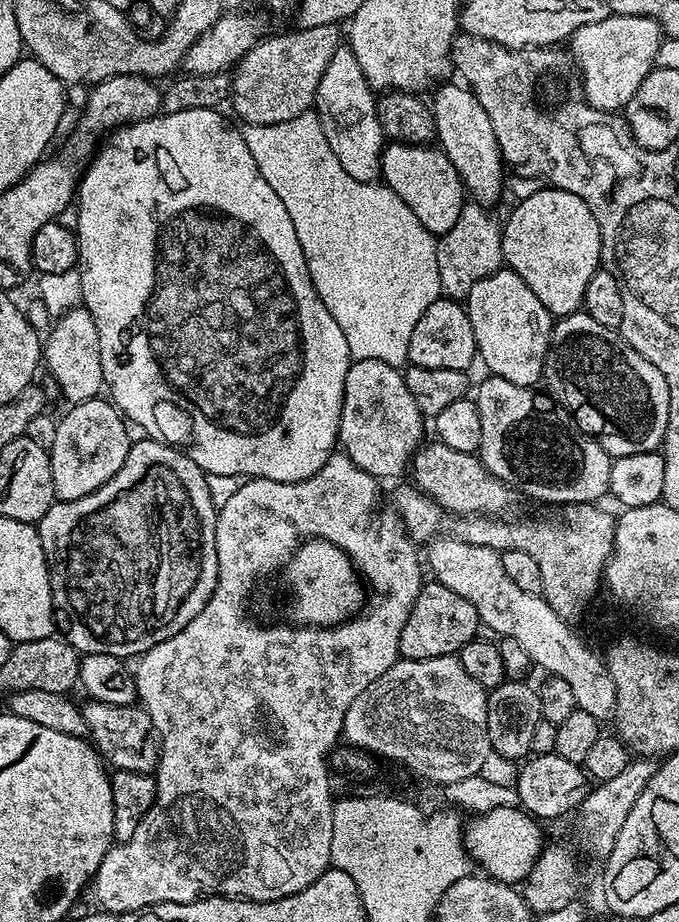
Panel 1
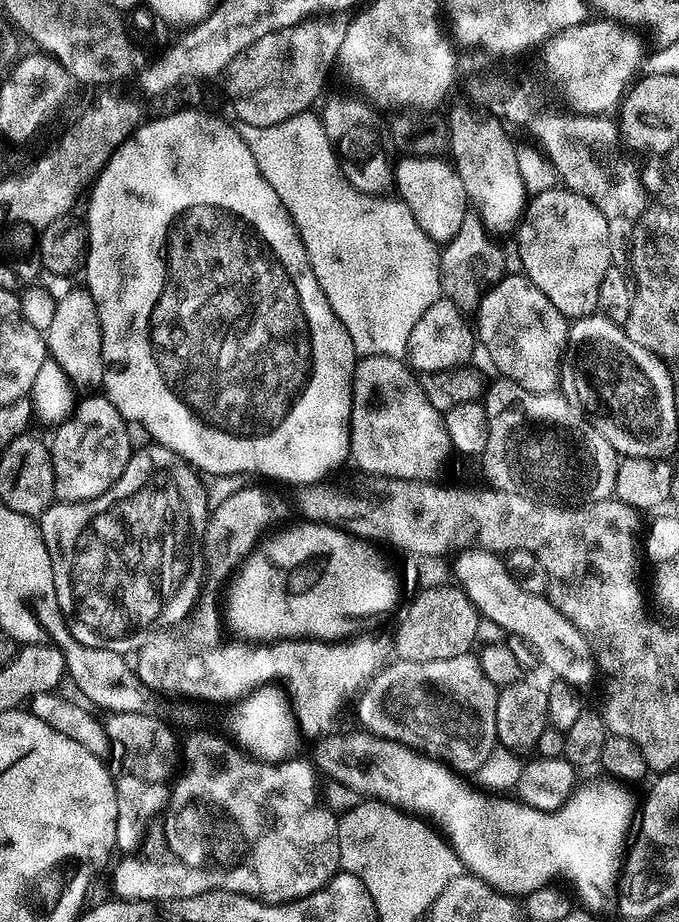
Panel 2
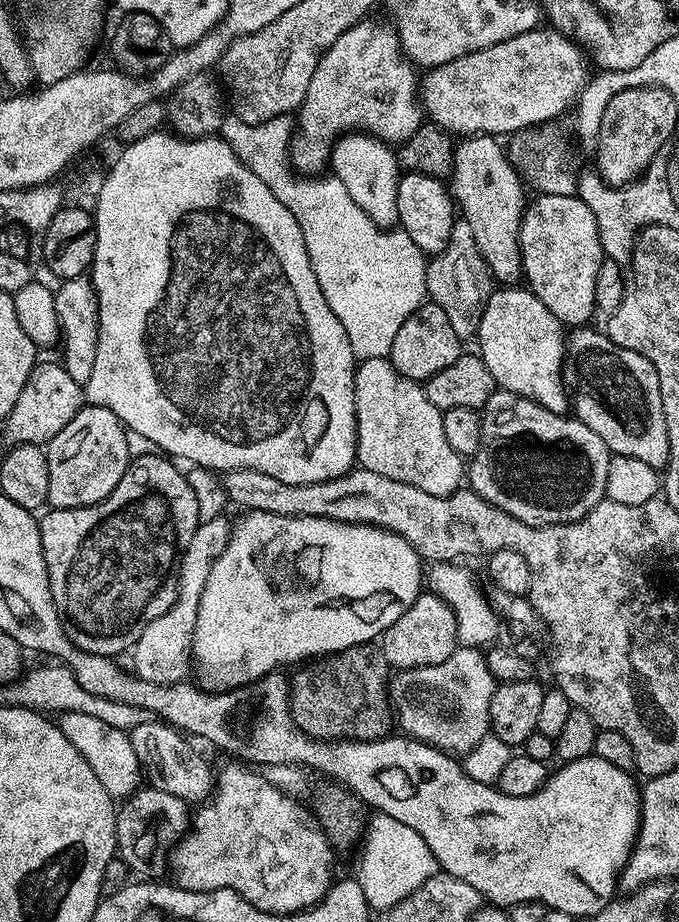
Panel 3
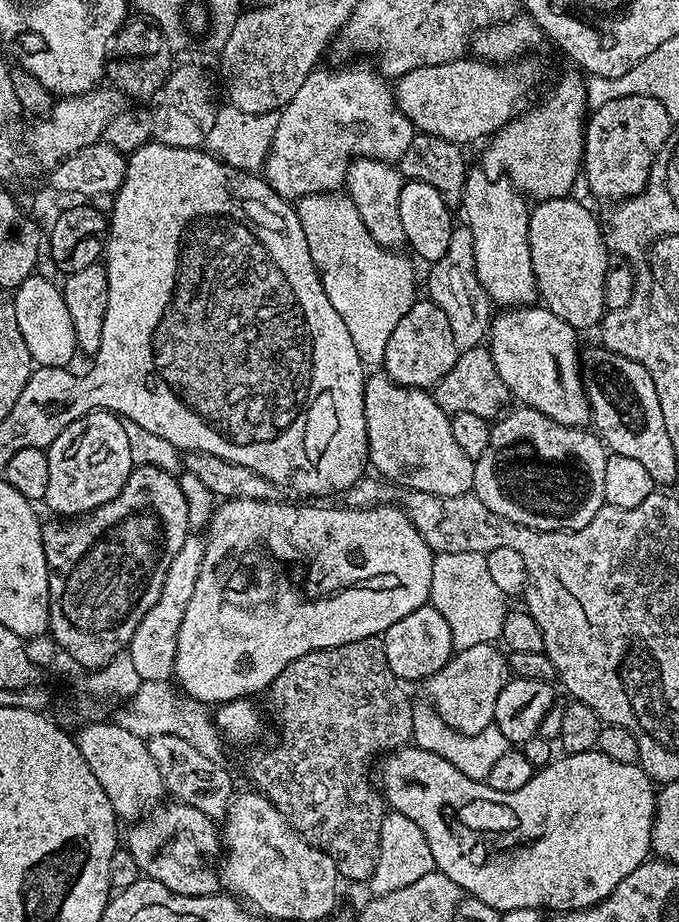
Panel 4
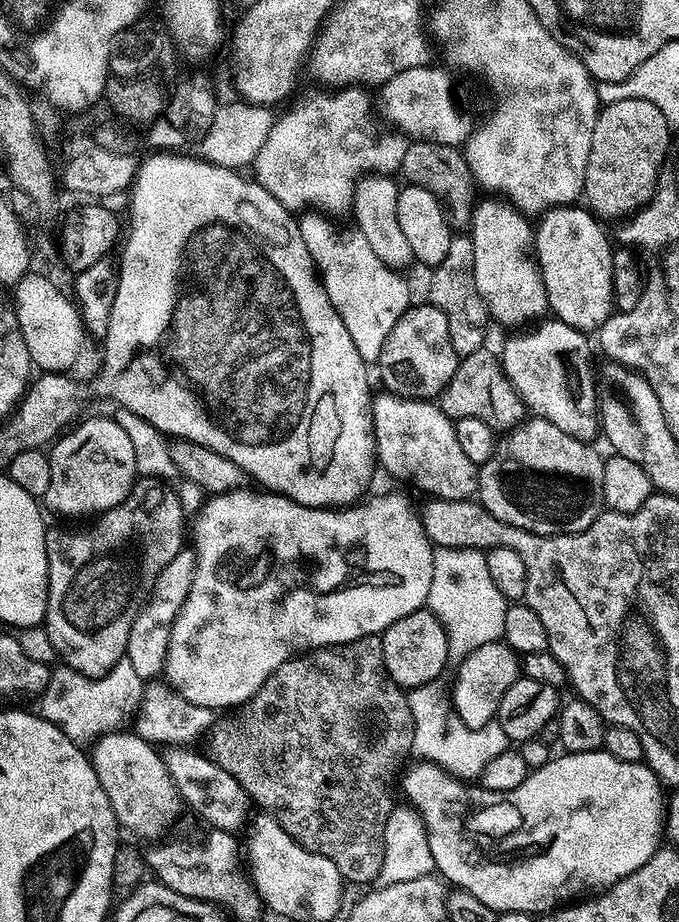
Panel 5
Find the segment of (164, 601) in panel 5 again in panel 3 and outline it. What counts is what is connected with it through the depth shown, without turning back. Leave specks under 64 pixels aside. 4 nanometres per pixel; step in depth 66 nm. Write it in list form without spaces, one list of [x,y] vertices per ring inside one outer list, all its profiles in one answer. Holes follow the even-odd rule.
[[[220,516],[213,520],[205,519],[194,530],[194,538],[190,538],[178,560],[178,587],[174,606],[170,606],[166,614],[154,618],[154,622],[150,622],[146,630],[142,630],[138,642],[130,649],[134,656],[134,672],[140,679],[159,684],[179,684],[187,677],[184,675],[188,672],[188,664],[190,668],[193,663],[192,635],[198,618],[202,590],[206,586],[206,578],[213,562],[228,545],[229,535],[230,524]]]

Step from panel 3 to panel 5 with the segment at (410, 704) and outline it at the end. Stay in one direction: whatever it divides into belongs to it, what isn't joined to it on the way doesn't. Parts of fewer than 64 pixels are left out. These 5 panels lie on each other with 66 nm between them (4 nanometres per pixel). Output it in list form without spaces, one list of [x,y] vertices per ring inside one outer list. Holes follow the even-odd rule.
[[[503,642],[478,646],[465,660],[459,661],[456,685],[450,688],[454,711],[459,720],[471,728],[481,728],[493,723],[502,694],[522,675],[521,657],[510,645]]]

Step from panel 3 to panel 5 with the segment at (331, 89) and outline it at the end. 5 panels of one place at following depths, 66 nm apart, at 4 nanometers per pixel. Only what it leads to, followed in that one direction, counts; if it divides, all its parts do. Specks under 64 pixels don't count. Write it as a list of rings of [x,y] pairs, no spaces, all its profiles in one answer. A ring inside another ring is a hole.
[[[353,86],[325,93],[326,96],[312,96],[296,105],[285,116],[277,115],[269,127],[266,142],[256,151],[254,161],[254,179],[267,192],[274,194],[282,206],[286,206],[293,214],[305,210],[315,210],[329,217],[351,213],[352,204],[356,198],[356,186],[369,174],[386,176],[400,172],[406,150],[410,143],[409,137],[394,130],[375,132],[368,128],[372,124],[371,112],[374,104],[368,101],[363,87]]]

